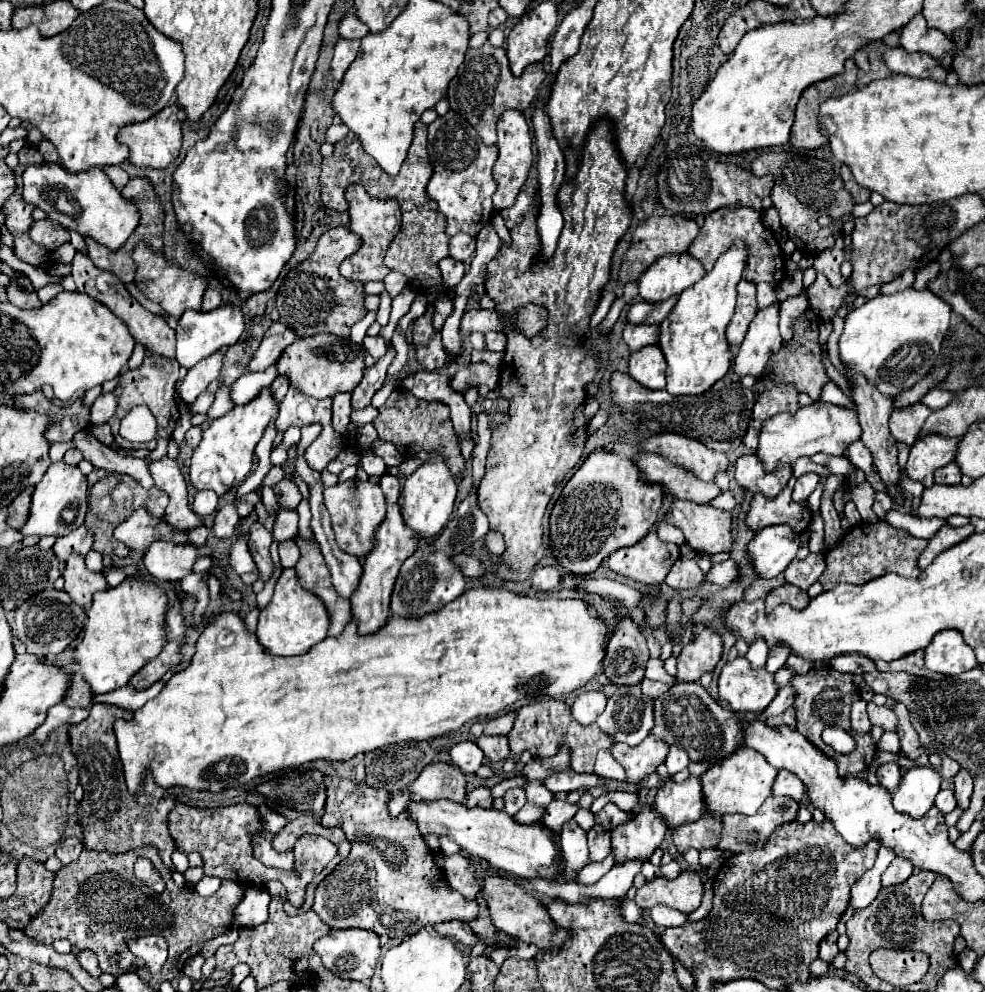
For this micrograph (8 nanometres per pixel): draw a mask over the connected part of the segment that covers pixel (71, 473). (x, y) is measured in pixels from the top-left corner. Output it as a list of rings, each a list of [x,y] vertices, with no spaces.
[[[58,461],[52,463],[46,471],[46,475],[42,477],[42,481],[36,485],[34,493],[32,493],[32,507],[30,507],[30,517],[26,521],[26,525],[20,529],[22,535],[66,535],[72,529],[80,527],[84,523],[88,511],[88,481],[86,475],[82,475],[82,471],[76,465],[68,465],[66,461]]]

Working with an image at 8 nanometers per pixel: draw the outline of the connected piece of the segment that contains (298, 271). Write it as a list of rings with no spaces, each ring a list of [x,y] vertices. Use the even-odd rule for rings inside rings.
[[[348,227],[328,229],[326,235],[318,239],[314,253],[284,277],[276,297],[276,309],[280,311],[280,321],[292,327],[298,337],[312,337],[318,333],[348,337],[350,327],[368,313],[364,307],[364,283],[344,279],[338,271],[340,263],[356,253],[360,245],[362,239]]]

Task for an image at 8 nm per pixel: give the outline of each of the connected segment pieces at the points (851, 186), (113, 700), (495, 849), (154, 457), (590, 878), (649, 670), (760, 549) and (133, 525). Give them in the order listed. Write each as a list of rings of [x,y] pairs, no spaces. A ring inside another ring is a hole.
[[[846,165],[840,167],[840,177],[844,181],[844,187],[852,193],[852,197],[854,197],[856,203],[866,203],[870,199],[870,191],[854,181],[854,175],[852,175],[852,171]]]
[[[154,683],[148,689],[139,692],[128,684],[110,693],[95,695],[93,703],[113,704],[135,711],[145,705],[147,701],[157,697],[164,687],[163,685],[164,683]]]
[[[448,799],[432,801],[432,803],[410,803],[408,805],[410,817],[418,823],[418,829],[424,837],[436,833],[438,837],[448,835],[454,839],[460,849],[468,851],[470,855],[486,859],[490,865],[498,867],[500,871],[512,873],[516,877],[534,879],[538,875],[538,867],[552,867],[554,865],[554,879],[564,883],[564,861],[562,853],[558,851],[554,839],[556,833],[546,827],[544,823],[530,823],[522,825],[514,817],[506,815],[506,811],[496,809],[480,809],[480,807],[466,807],[462,803],[454,803]]]
[[[172,437],[168,438],[157,438],[156,448],[150,452],[150,455],[146,457],[148,464],[151,464],[154,461],[160,460],[166,455],[168,444],[172,441]]]
[[[612,851],[604,861],[600,861],[600,863],[588,863],[588,865],[584,865],[584,867],[580,869],[580,873],[578,873],[578,881],[584,883],[584,885],[592,885],[592,883],[598,881],[604,873],[608,873],[612,867],[614,867],[614,851]]]
[[[650,659],[648,661],[648,665],[646,665],[646,679],[658,679],[658,681],[664,681],[664,683],[676,681],[674,676],[666,673],[662,659]]]
[[[766,527],[758,531],[758,535],[748,545],[748,553],[758,577],[772,579],[784,573],[786,567],[794,561],[798,549],[804,547],[808,539],[808,531],[794,535],[790,527]]]
[[[144,507],[136,509],[124,523],[120,523],[114,531],[114,537],[126,543],[134,551],[144,551],[154,541],[174,541],[174,543],[192,543],[196,547],[204,547],[208,529],[204,525],[188,529],[188,535],[180,531],[172,531],[172,527],[154,515],[150,515]]]

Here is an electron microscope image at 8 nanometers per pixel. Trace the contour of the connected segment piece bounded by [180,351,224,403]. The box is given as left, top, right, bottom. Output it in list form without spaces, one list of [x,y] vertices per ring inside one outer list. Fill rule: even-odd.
[[[216,351],[210,357],[202,359],[200,363],[196,363],[194,367],[188,369],[188,375],[184,377],[182,387],[180,387],[180,397],[186,403],[192,403],[220,375],[222,359],[224,359],[224,353]]]

